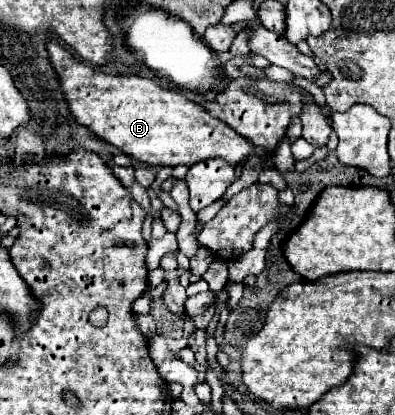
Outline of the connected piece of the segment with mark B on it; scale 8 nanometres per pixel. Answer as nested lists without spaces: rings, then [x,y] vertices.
[[[58,41],[48,43],[48,53],[76,121],[90,127],[98,137],[118,147],[128,157],[162,167],[192,167],[194,163],[220,157],[236,167],[248,161],[254,151],[248,139],[172,89],[162,89],[154,81],[138,75],[92,71],[92,67],[80,63]]]

